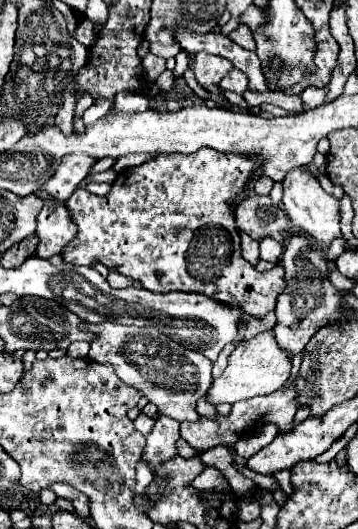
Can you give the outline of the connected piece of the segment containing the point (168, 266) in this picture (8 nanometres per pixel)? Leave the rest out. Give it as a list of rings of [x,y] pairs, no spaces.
[[[204,147],[198,149],[198,153],[190,155],[162,153],[138,167],[120,171],[106,197],[78,189],[66,201],[78,233],[62,251],[62,257],[66,263],[74,265],[92,265],[94,261],[100,261],[106,267],[116,265],[122,275],[140,281],[144,289],[158,293],[204,293],[220,303],[238,305],[248,315],[264,317],[266,313],[274,311],[278,293],[282,293],[282,289],[286,287],[284,269],[276,265],[274,269],[260,273],[256,267],[244,261],[240,253],[240,233],[234,221],[234,205],[230,203],[230,199],[240,199],[258,167],[258,161],[250,161],[250,157],[234,157],[232,153],[218,153],[216,149]]]

